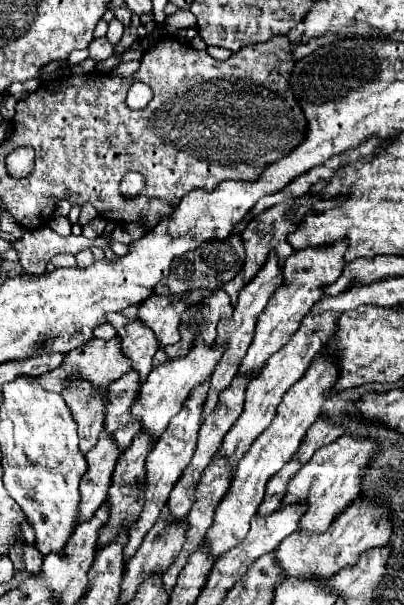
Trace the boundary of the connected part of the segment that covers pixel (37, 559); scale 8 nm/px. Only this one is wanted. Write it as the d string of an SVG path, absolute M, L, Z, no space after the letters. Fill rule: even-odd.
M22 540L22 546L24 546L24 564L26 564L28 574L38 576L38 574L40 574L40 566L42 566L42 556L40 556L40 552L38 552L32 544L26 544L24 540Z

